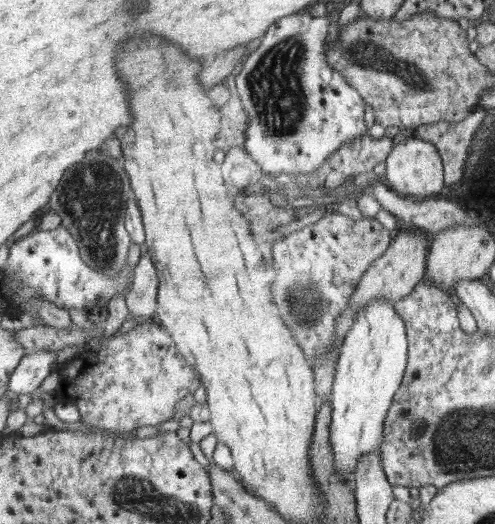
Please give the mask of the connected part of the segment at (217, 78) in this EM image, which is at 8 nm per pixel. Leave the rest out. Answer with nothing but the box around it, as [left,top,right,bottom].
[199,46,248,89]

